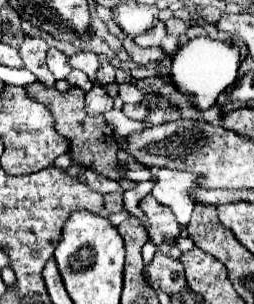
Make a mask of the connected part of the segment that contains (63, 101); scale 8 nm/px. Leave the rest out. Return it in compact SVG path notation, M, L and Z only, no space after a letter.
M34 82L30 86L26 86L26 94L36 100L42 102L54 116L54 128L58 134L62 134L68 144L70 144L70 156L74 164L82 164L82 166L92 166L96 168L100 174L104 174L106 178L112 180L126 180L124 174L124 166L118 164L116 160L116 152L120 150L120 144L114 138L112 128L104 122L104 118L90 118L84 110L84 92L80 88L72 88L68 92L58 92L56 88L46 88L40 82Z

